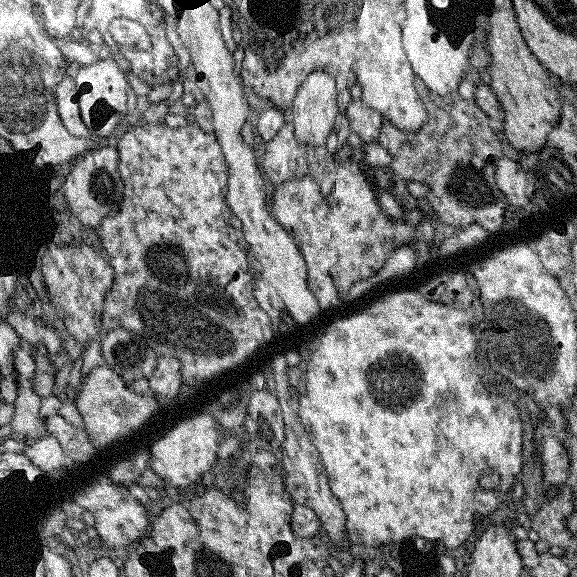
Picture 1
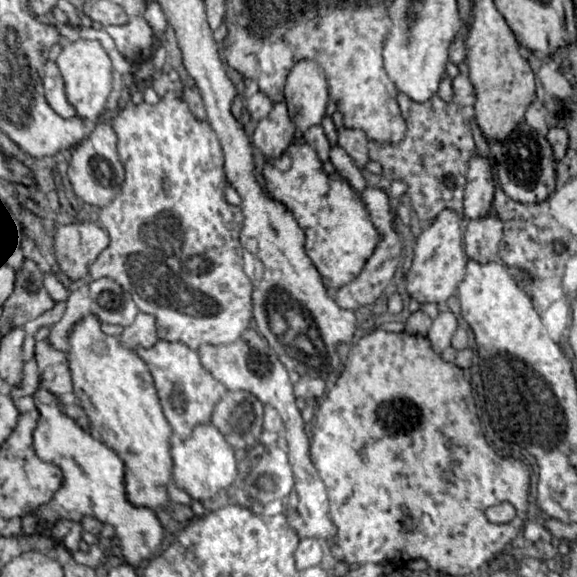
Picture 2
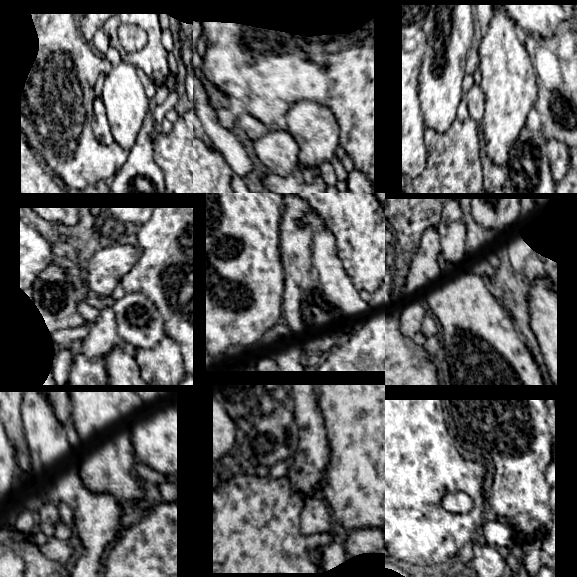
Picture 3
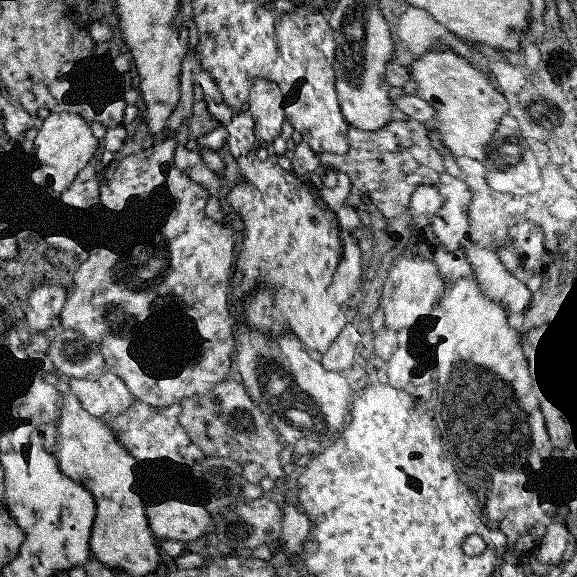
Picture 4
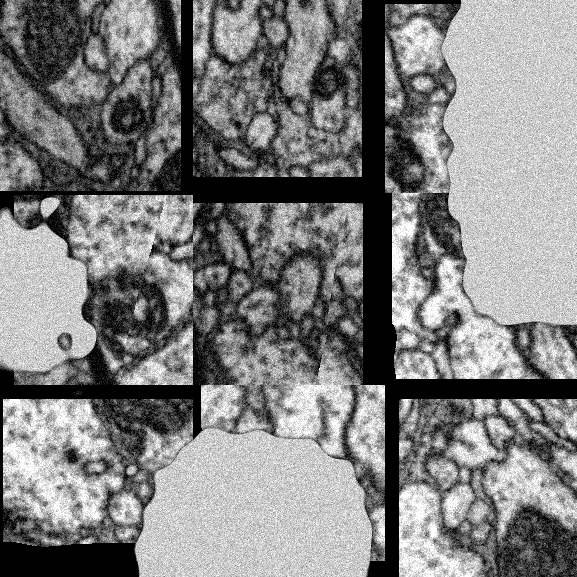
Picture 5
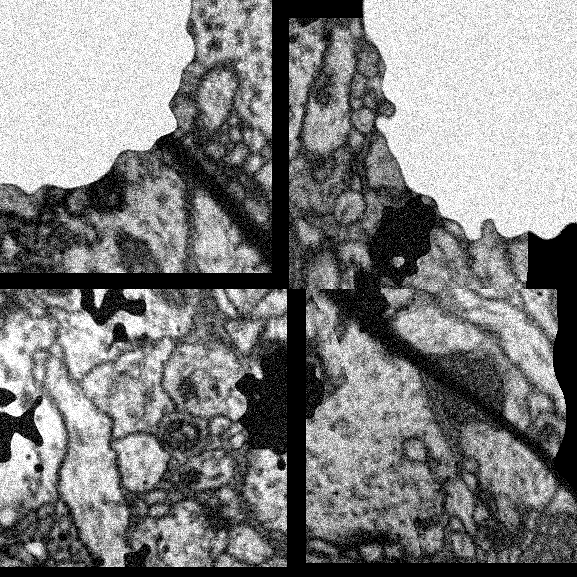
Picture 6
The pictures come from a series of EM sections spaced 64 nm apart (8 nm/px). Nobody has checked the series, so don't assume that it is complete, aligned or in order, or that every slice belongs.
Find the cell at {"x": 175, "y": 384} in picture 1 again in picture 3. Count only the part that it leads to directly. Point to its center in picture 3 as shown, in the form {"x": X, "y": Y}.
{"x": 163, "y": 368}

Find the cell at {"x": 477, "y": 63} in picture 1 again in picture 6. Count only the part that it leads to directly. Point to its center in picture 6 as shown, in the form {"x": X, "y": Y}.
{"x": 357, "y": 89}

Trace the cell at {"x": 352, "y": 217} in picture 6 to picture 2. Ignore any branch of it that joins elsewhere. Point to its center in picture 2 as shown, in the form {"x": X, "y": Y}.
{"x": 438, "y": 269}

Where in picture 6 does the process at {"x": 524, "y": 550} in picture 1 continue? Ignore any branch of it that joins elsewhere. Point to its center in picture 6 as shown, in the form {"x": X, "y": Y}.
{"x": 457, "y": 499}

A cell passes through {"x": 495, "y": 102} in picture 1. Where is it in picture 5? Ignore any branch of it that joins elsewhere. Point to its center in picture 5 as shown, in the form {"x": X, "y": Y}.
{"x": 276, "y": 30}

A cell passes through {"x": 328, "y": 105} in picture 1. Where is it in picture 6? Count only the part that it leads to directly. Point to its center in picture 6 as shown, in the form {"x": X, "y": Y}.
{"x": 216, "y": 95}

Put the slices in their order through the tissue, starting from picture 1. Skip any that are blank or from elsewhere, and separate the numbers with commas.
1, 2, 3, 4, 5, 6

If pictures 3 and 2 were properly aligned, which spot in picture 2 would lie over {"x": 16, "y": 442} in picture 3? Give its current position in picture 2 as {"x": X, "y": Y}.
{"x": 17, "y": 409}

